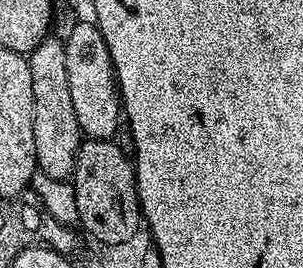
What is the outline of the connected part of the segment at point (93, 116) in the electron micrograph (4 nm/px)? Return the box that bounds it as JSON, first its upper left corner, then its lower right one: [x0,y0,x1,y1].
[65,22,121,140]

